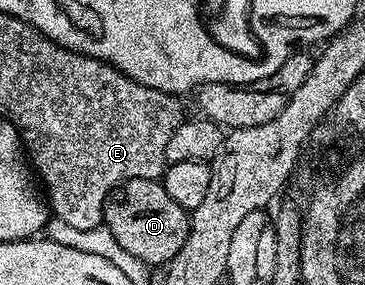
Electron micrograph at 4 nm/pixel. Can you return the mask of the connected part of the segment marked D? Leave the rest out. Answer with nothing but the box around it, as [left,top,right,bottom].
[102,179,191,269]

